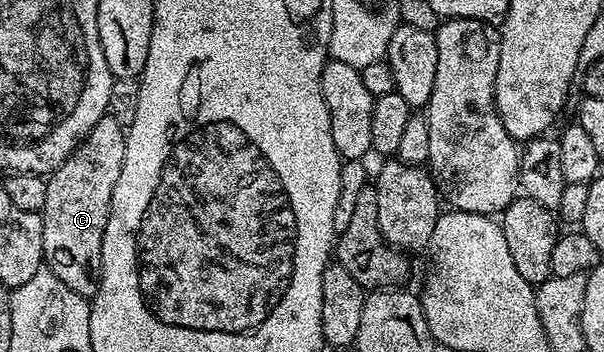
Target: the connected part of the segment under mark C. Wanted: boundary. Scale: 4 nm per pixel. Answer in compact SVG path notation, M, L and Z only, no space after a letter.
M104 116L78 148L56 170L51 171L47 178L43 215L43 261L46 269L52 270L73 292L84 296L94 295L99 280L101 264L101 248L105 236L105 224L109 220L113 188L117 188L117 176L121 176L121 164L125 164L125 148L127 140L124 127L112 116Z

